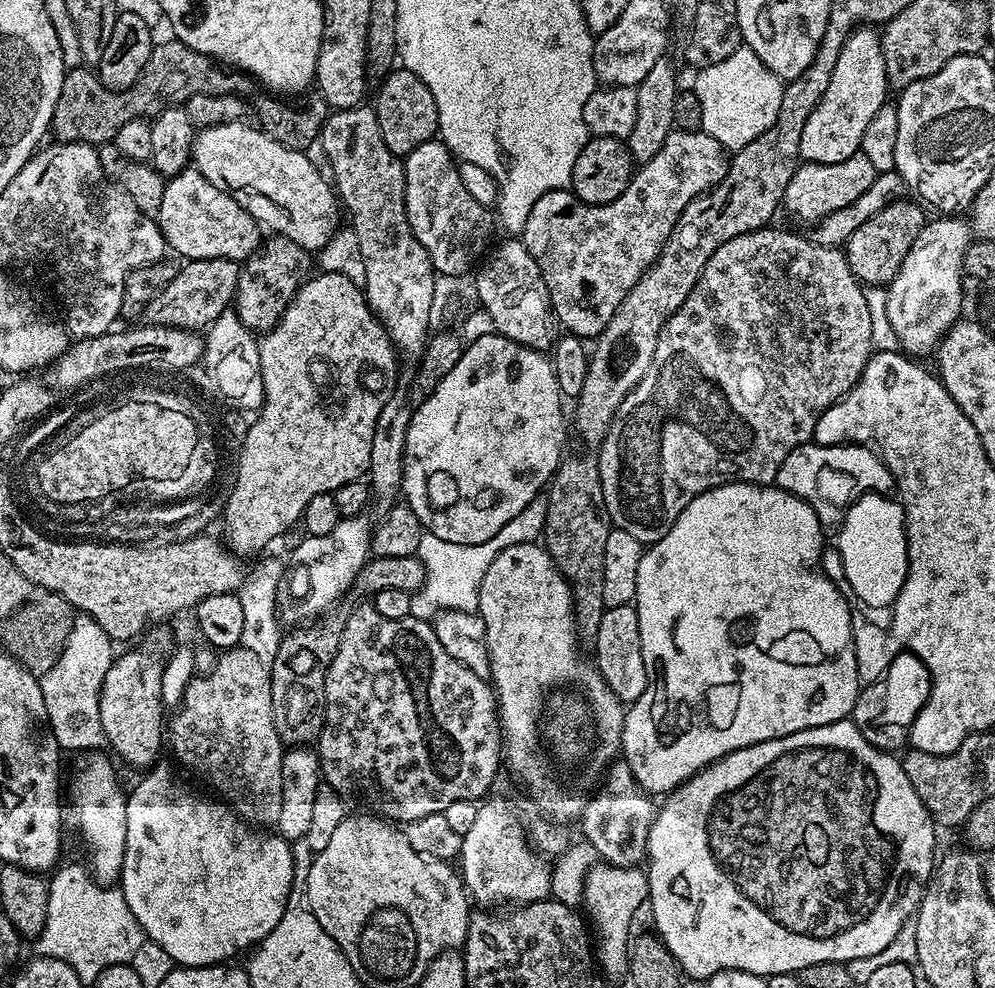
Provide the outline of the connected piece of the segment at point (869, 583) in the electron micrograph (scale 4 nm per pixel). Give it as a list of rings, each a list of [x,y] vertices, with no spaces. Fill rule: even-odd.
[[[880,494],[857,497],[845,511],[836,541],[845,576],[861,604],[886,606],[897,598],[908,573],[908,538],[903,505]]]

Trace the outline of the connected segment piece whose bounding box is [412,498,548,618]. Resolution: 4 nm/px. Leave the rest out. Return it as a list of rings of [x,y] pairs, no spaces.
[[[547,499],[531,500],[526,510],[522,510],[522,514],[514,514],[514,518],[510,518],[510,522],[506,522],[506,526],[502,526],[494,538],[486,538],[486,542],[477,544],[446,542],[446,538],[421,535],[415,555],[420,557],[422,566],[426,566],[426,578],[420,591],[412,597],[413,613],[421,618],[432,618],[441,609],[475,613],[480,607],[482,578],[486,570],[490,570],[490,562],[494,562],[498,554],[510,546],[533,543],[543,533],[547,509]]]

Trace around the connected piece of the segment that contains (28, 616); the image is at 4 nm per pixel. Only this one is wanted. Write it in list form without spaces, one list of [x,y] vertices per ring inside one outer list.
[[[49,592],[41,596],[41,600],[29,600],[2,624],[3,647],[24,669],[37,678],[44,676],[58,662],[70,635],[74,615],[72,604],[58,593]]]

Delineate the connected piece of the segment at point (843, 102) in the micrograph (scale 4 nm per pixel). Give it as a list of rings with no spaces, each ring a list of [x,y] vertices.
[[[861,26],[850,34],[850,38],[842,46],[842,54],[838,54],[838,63],[830,74],[830,86],[826,86],[826,94],[822,94],[822,102],[818,102],[814,114],[810,114],[802,130],[801,161],[809,164],[829,164],[842,162],[860,152],[862,134],[866,134],[866,126],[870,126],[870,118],[874,118],[874,114],[878,114],[880,107],[889,99],[890,85],[886,78],[886,62],[882,58],[880,38],[881,33],[875,27]]]

